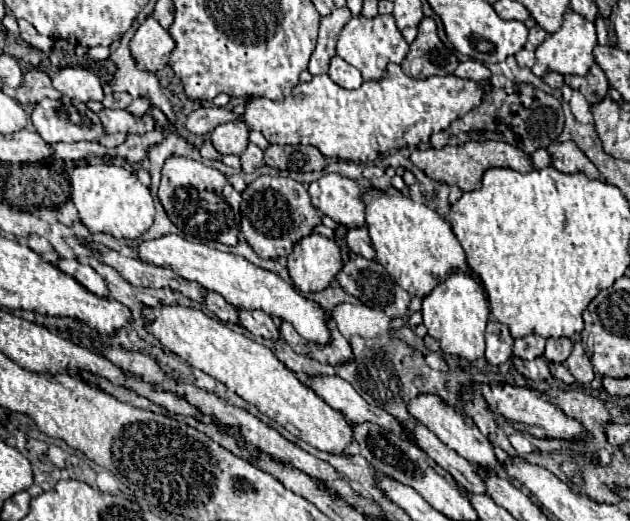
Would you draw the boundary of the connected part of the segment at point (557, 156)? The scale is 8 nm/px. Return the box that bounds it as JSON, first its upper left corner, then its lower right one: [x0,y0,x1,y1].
[548,142,598,180]

